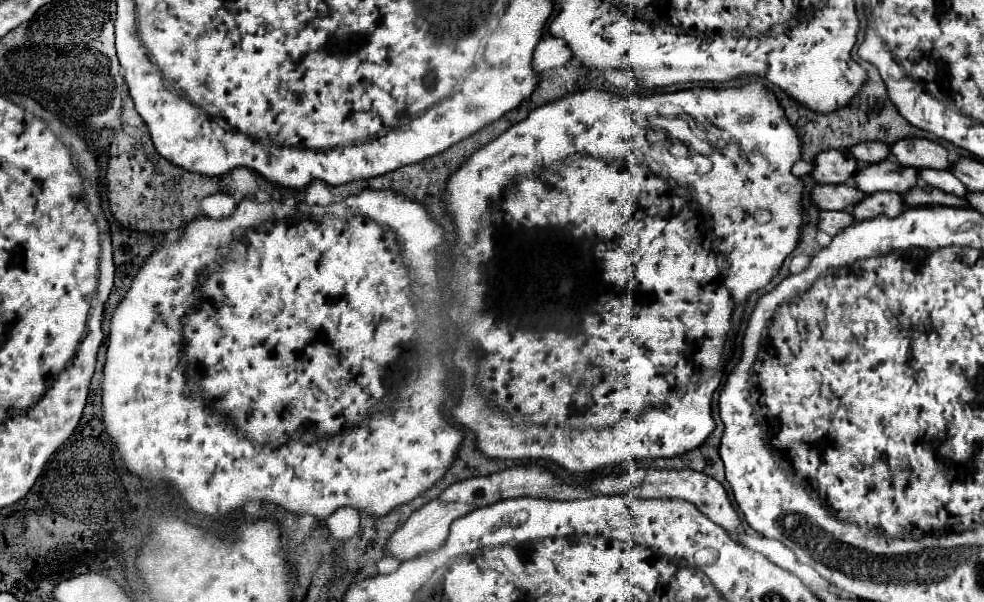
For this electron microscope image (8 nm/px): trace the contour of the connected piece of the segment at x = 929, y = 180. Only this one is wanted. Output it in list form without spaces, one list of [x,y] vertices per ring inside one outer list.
[[[920,170],[918,176],[924,184],[946,190],[948,194],[956,194],[960,198],[966,198],[966,194],[968,194],[968,188],[948,170]]]

